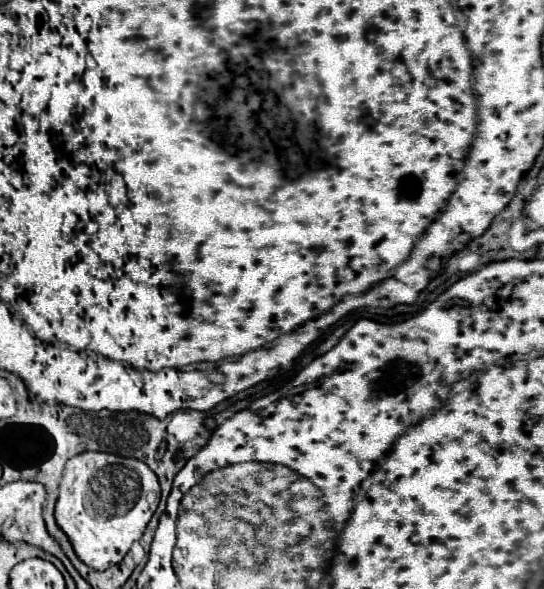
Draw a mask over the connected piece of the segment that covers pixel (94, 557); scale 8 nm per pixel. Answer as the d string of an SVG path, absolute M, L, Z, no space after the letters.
M82 452L66 462L54 516L76 556L92 570L106 570L122 562L130 546L142 538L158 502L158 478L144 462L104 452Z

